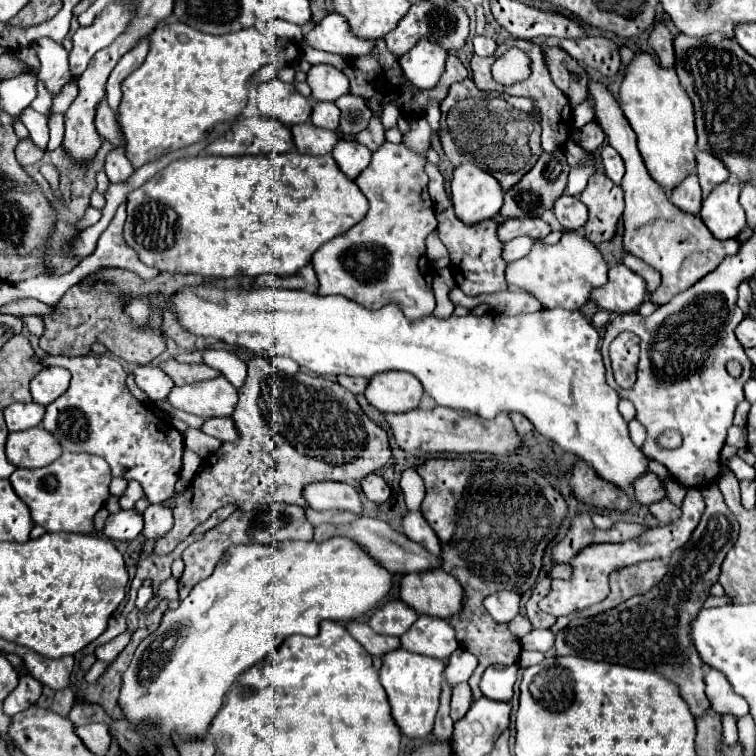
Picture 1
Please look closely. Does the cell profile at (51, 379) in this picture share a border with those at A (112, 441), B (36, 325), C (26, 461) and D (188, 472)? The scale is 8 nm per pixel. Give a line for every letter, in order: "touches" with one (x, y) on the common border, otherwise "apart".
A: touches (69, 381)
B: apart
C: apart
D: apart

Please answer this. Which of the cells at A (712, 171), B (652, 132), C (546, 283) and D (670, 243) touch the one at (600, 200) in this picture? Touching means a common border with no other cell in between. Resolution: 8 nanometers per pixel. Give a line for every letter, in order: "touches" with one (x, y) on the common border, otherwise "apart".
A: apart
B: apart
C: touches (587, 238)
D: touches (624, 203)

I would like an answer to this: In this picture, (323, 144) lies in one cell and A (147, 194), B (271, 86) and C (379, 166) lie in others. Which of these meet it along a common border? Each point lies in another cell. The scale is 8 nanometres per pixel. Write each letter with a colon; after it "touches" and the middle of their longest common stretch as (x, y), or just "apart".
A: touches (311, 154)
B: touches (300, 123)
C: apart

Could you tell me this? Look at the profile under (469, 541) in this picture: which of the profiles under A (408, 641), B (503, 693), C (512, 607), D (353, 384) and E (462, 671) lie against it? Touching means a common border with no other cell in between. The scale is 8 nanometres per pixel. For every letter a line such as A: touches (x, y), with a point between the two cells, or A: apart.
A: touches (454, 633)
B: touches (485, 670)
C: touches (491, 594)
D: apart
E: touches (473, 655)

